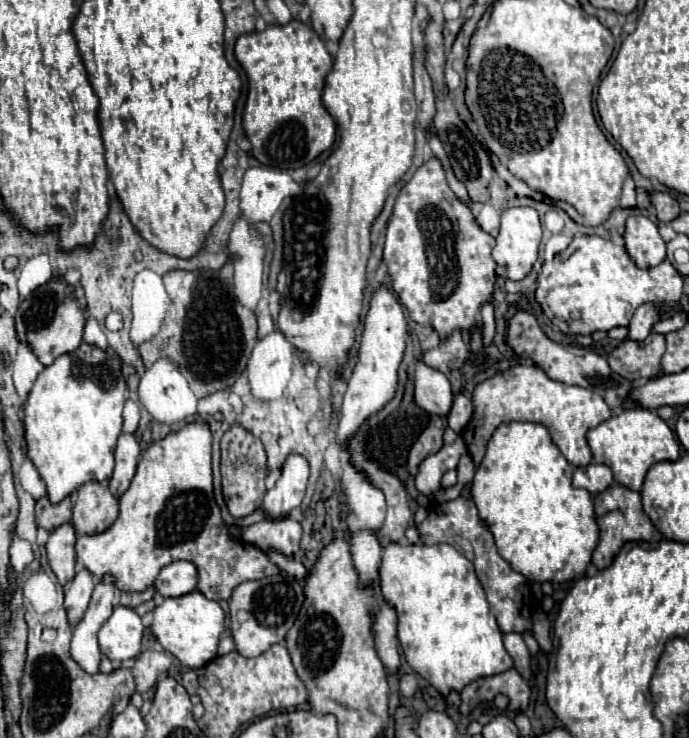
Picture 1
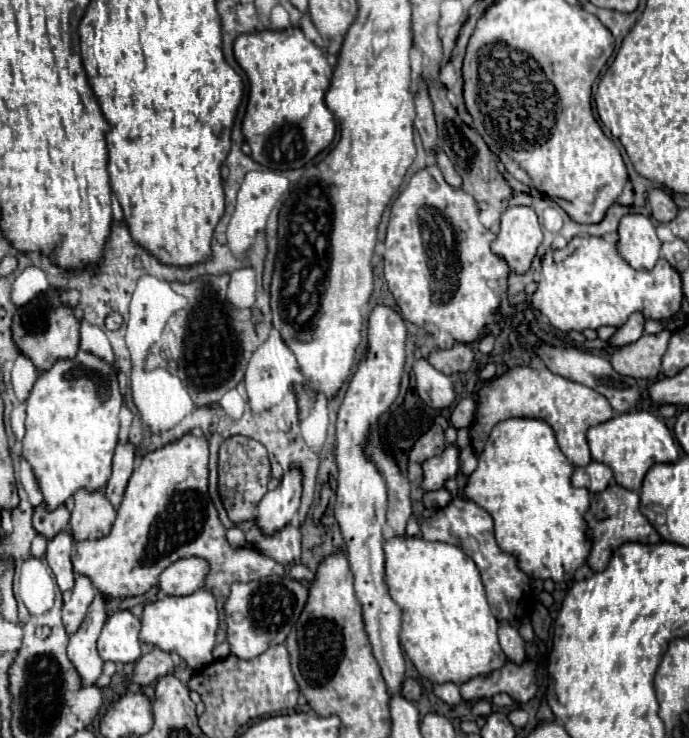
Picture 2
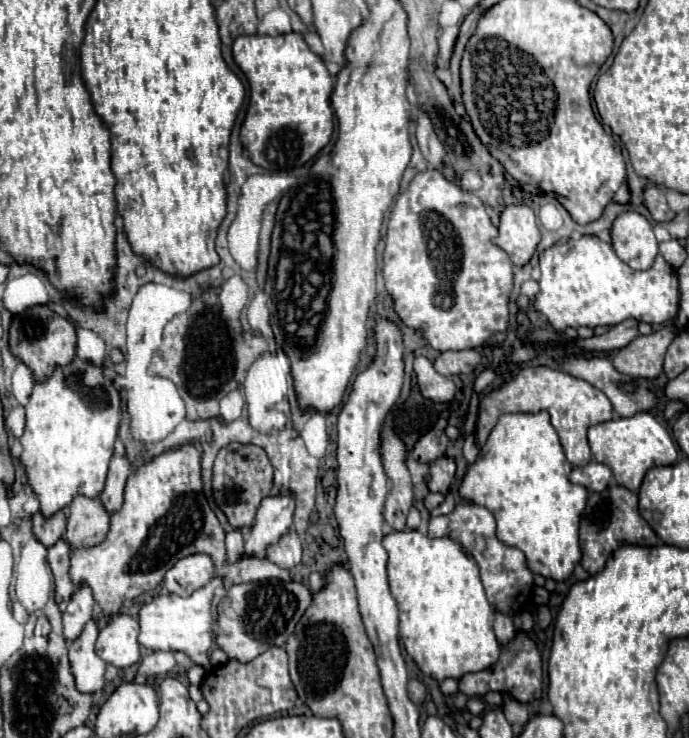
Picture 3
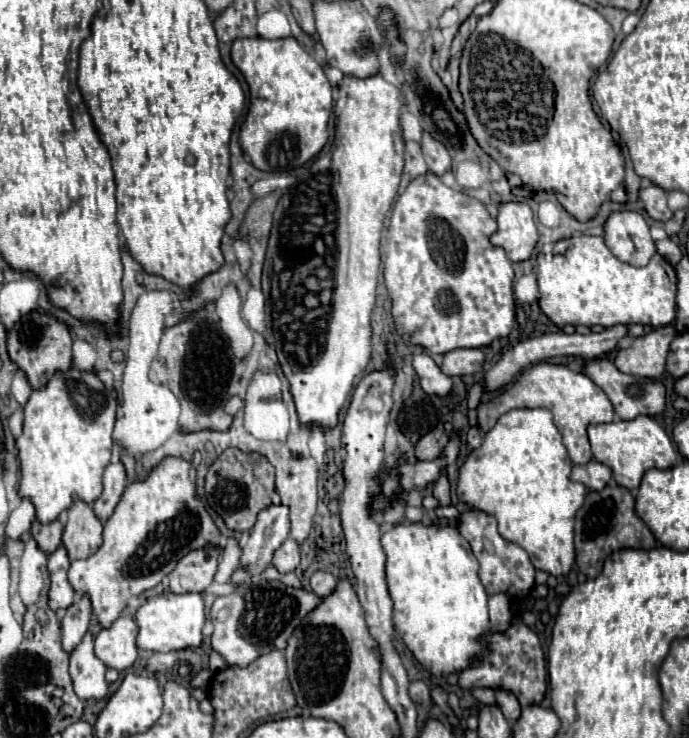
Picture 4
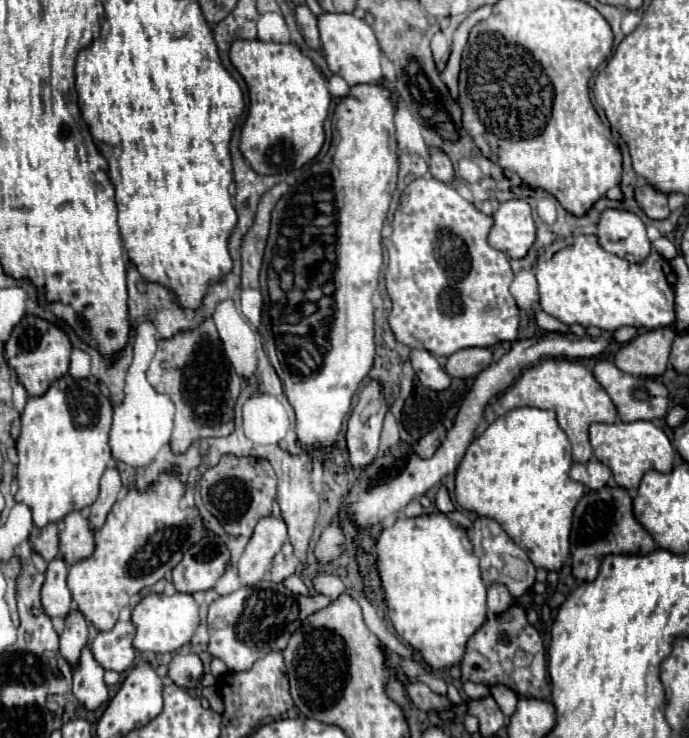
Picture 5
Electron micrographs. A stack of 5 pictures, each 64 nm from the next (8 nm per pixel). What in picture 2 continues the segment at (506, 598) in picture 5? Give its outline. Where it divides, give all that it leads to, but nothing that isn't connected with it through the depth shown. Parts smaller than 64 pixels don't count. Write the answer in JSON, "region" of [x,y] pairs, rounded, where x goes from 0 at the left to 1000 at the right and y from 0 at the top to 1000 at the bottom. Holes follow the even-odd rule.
{"region":[[[723,843],[723,867],[726,875],[731,881],[731,886],[737,889],[737,894],[755,900],[763,892],[763,878],[761,878],[761,867],[755,864],[752,854],[743,851],[740,843]]]}

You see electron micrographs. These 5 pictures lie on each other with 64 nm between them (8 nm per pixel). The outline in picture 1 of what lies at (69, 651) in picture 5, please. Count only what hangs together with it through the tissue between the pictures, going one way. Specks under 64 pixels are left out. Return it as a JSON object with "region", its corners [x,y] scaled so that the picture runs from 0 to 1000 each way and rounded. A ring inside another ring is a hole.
{"region":[[[122,770],[113,772],[110,780],[107,780],[107,786],[96,794],[93,827],[96,827],[96,835],[99,835],[102,848],[107,848],[122,835],[136,794],[139,794],[139,786]]]}

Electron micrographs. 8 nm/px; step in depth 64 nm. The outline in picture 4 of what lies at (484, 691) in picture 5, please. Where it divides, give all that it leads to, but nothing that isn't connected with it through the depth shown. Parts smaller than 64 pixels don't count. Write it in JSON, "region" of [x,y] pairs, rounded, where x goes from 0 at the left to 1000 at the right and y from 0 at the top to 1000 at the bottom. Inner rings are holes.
{"region":[[[685,932],[682,935],[685,943],[697,951],[697,954],[717,954],[720,946],[717,946],[717,938],[711,932]]]}

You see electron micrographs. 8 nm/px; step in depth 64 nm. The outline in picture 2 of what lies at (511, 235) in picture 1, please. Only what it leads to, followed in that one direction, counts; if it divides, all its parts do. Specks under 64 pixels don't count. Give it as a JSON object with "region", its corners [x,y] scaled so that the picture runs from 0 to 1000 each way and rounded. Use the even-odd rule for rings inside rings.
{"region":[[[740,279],[729,290],[726,314],[714,328],[714,339],[726,344],[746,369],[758,371],[769,363],[784,328],[787,312],[778,287],[766,279]]]}

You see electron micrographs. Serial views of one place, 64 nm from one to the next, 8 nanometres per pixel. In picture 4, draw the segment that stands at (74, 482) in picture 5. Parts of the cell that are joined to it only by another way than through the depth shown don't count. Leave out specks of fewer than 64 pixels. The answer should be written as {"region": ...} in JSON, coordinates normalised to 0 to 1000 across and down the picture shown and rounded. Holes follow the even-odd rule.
{"region":[[[96,501],[93,515],[78,507],[67,526],[49,528],[41,547],[35,550],[35,585],[23,596],[29,621],[29,661],[26,672],[38,675],[52,688],[52,705],[70,710],[99,691],[110,678],[134,683],[148,669],[148,642],[163,618],[163,580],[168,572],[168,539],[151,528],[151,520],[136,504]]]}

